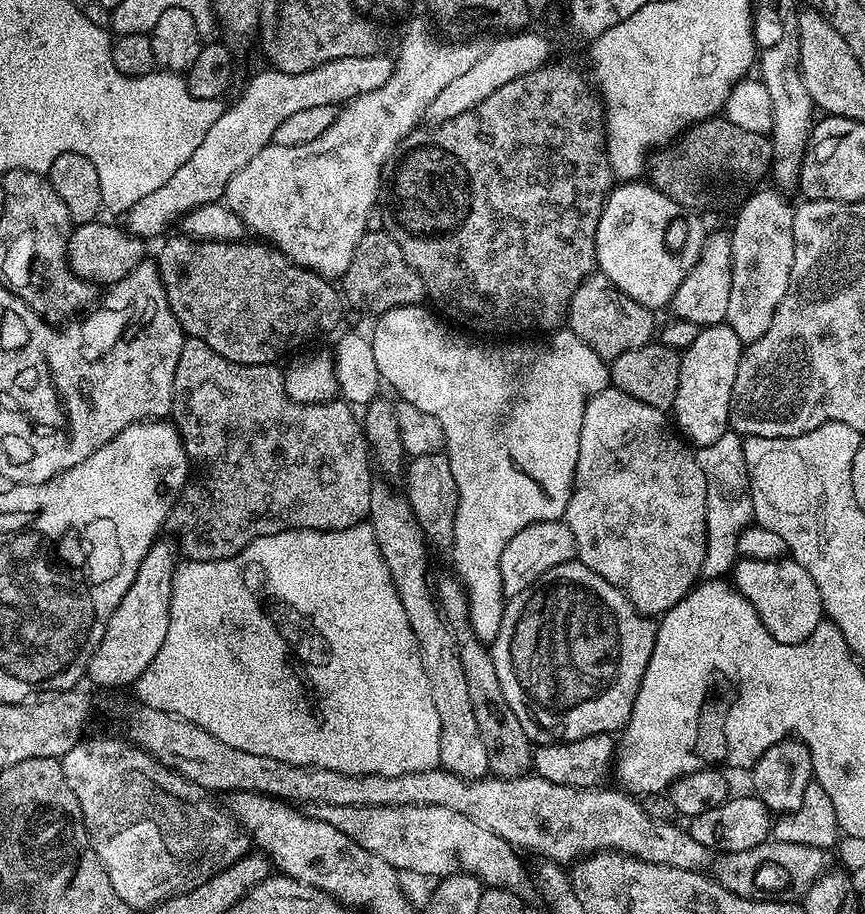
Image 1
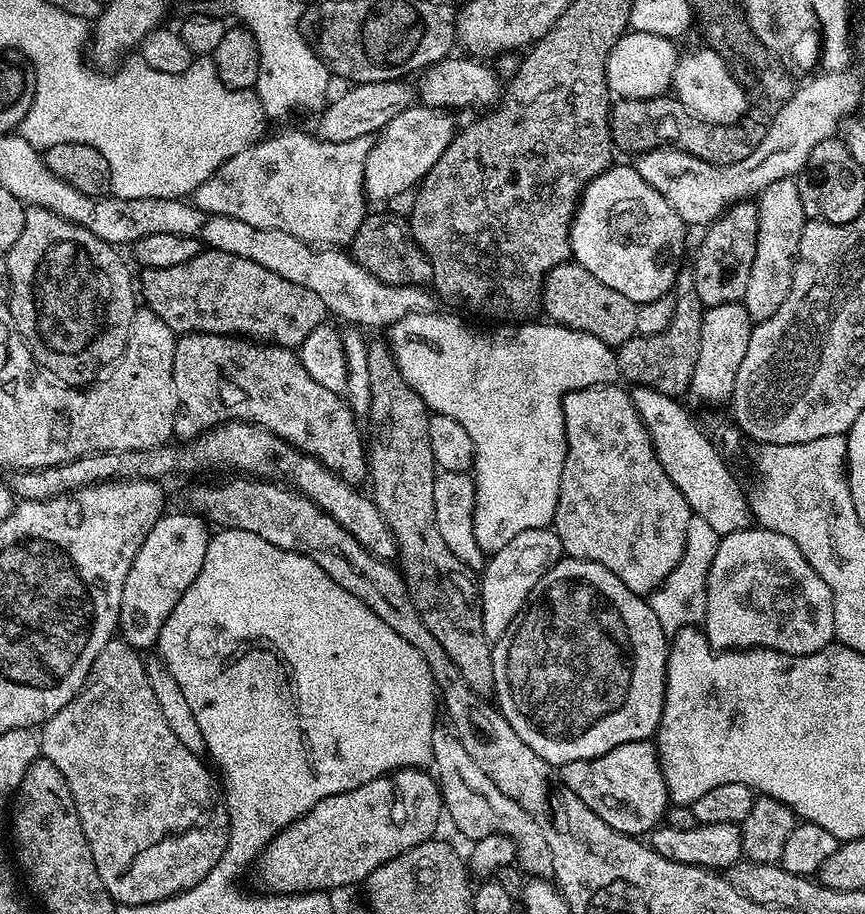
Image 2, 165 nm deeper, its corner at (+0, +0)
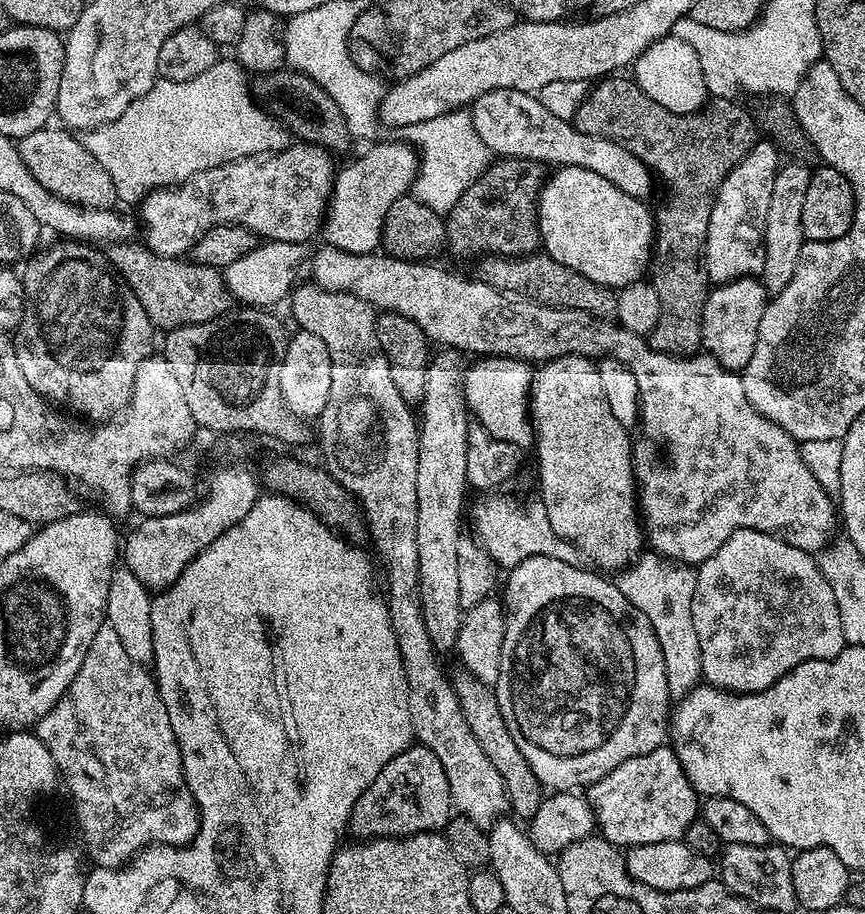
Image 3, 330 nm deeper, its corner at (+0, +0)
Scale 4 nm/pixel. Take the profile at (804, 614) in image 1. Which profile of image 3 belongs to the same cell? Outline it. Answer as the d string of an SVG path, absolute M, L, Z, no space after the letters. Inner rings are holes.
M738 530L734 534L730 534L730 538L726 538L726 542L722 542L722 546L718 546L718 550L714 550L714 554L696 568L692 621L694 622L694 634L698 634L701 677L714 688L723 688L726 692L737 694L766 690L770 686L774 686L774 682L778 682L778 678L782 678L790 670L794 670L794 666L811 660L829 660L846 647L846 641L842 634L842 618L838 618L838 602L834 602L834 590L830 590L830 582L826 582L817 557L790 546L778 536L758 530Z

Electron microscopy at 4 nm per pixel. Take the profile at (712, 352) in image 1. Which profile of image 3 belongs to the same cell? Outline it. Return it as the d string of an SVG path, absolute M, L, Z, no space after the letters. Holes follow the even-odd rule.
M744 276L729 284L717 284L709 291L702 314L702 348L724 368L743 373L754 354L754 342L758 342L758 322L766 303L764 285L759 279Z

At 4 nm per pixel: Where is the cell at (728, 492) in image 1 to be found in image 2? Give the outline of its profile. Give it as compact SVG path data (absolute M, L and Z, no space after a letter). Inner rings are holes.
M703 526L689 527L686 534L686 550L678 562L678 566L664 579L661 587L647 597L648 605L658 614L658 622L662 622L662 630L669 634L699 625L706 610L706 582L710 574L710 562L714 562L714 554L718 554L720 535Z

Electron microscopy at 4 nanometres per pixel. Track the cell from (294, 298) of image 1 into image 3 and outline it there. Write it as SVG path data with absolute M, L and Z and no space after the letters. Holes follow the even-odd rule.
M140 242L109 244L106 255L116 275L128 285L134 298L142 302L142 310L146 310L153 329L171 330L210 322L233 307L234 299L219 268L194 264L188 258L159 256Z

